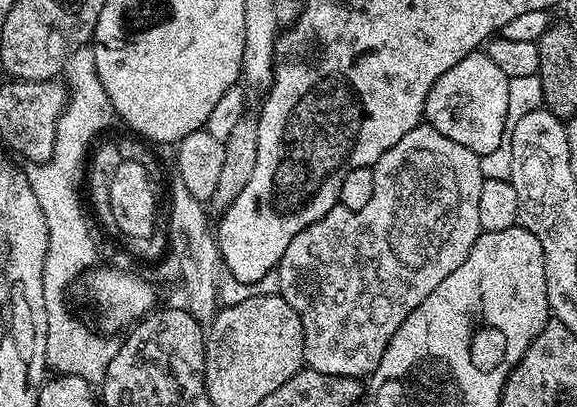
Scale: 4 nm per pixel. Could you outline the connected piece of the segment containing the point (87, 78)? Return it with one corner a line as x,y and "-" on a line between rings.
91,46
78,48
74,57
70,57
66,68
67,75
66,83
70,88
68,101
56,122
52,156
43,163
29,166
26,171
34,189
34,197
38,197
38,205
42,205
48,230
48,248
44,262
44,300
48,314
48,332
44,362
51,370
53,367
56,375
82,377
87,383
100,385
104,382
110,361
114,361
116,356
117,340
101,337
86,324
79,323
68,312
64,294
71,283
73,286
84,272
91,271
98,263
96,239
88,228
88,219
84,216
80,195
82,199
82,184
86,179
86,160
89,158
90,148
101,138
99,135
111,125
112,119
114,123
114,112
110,97
106,97
106,89
102,89

